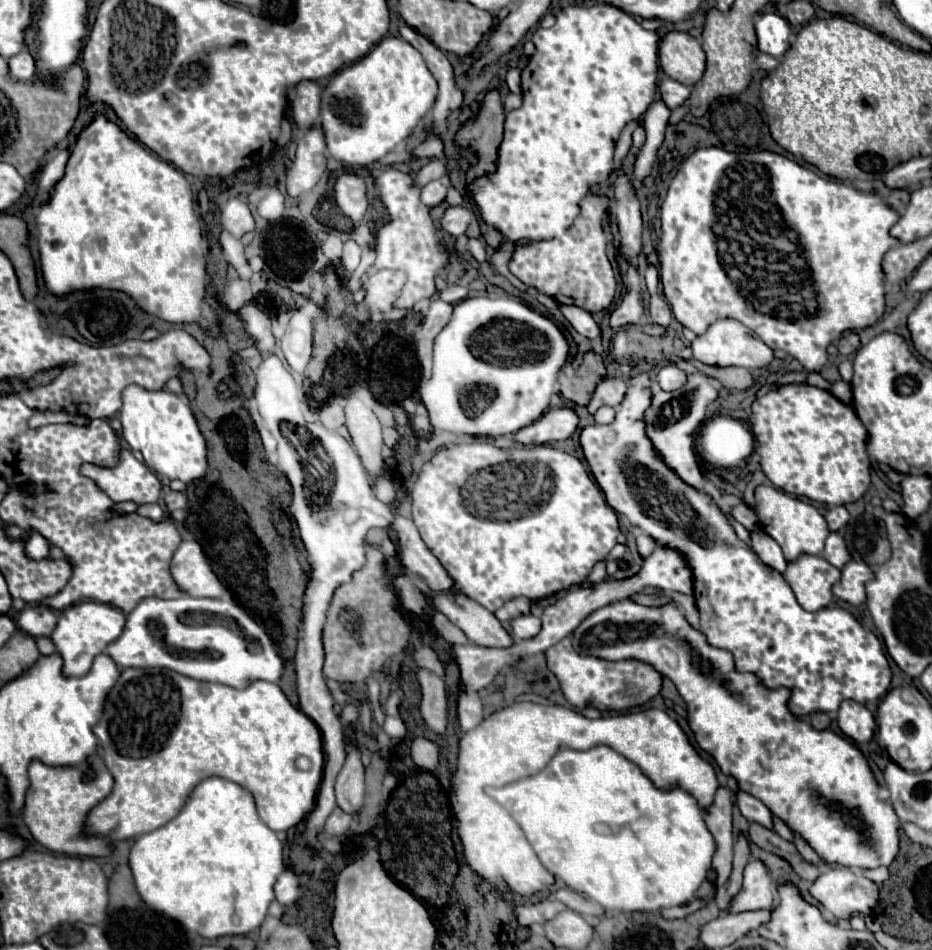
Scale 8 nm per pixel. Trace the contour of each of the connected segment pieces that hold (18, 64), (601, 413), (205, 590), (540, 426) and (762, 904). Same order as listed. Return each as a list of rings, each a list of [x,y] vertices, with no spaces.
[[[22,50],[20,54],[12,56],[8,60],[10,76],[16,80],[32,80],[36,76],[36,60],[28,50]]]
[[[602,406],[594,414],[594,420],[596,420],[596,424],[610,424],[610,422],[614,422],[614,416],[616,416],[616,410],[612,406]]]
[[[196,540],[180,544],[170,566],[172,578],[182,592],[194,598],[222,598],[224,586],[206,562],[206,556]]]
[[[554,408],[548,410],[540,420],[526,426],[524,430],[518,430],[514,434],[514,440],[520,444],[548,444],[548,442],[562,442],[574,436],[574,432],[580,426],[580,416],[574,408]]]
[[[750,860],[744,870],[744,884],[730,912],[772,908],[772,892],[776,890],[770,868],[762,860]]]

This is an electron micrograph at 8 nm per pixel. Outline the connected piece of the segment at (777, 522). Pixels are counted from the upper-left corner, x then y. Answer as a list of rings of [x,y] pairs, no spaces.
[[[758,486],[754,512],[758,516],[762,530],[780,544],[786,562],[796,562],[802,554],[812,554],[812,556],[822,554],[824,540],[828,538],[830,530],[826,526],[824,516],[812,504],[806,504],[806,502],[802,502],[790,494],[784,494],[776,488]]]

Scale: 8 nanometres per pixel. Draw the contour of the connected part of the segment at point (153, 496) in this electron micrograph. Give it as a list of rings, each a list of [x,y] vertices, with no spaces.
[[[122,448],[120,454],[118,454],[118,462],[112,466],[112,468],[104,468],[104,466],[98,466],[98,464],[82,464],[80,468],[80,474],[90,478],[104,494],[108,494],[108,498],[112,502],[134,502],[134,504],[154,504],[160,500],[160,490],[162,490],[162,484],[160,480],[156,478],[156,474],[144,464],[140,462],[132,450],[128,448]]]

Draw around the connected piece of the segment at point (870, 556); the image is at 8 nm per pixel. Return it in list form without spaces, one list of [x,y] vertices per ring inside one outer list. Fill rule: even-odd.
[[[862,514],[852,518],[846,528],[840,530],[848,552],[854,560],[866,562],[870,566],[884,564],[890,558],[890,542],[886,536],[886,526],[872,514]]]

